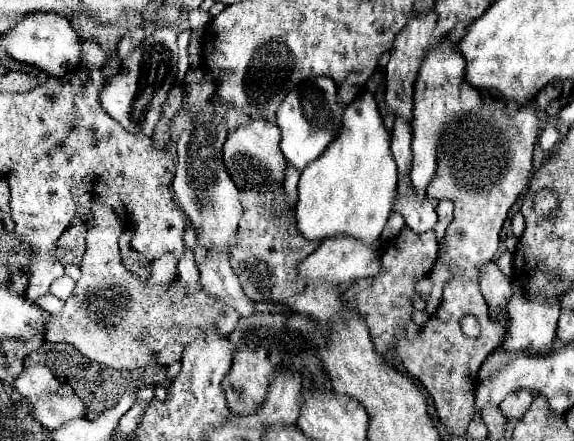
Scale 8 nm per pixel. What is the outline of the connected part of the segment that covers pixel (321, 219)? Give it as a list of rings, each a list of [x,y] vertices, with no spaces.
[[[371,93],[359,95],[351,101],[341,117],[341,131],[329,143],[325,153],[309,163],[301,171],[299,179],[299,199],[297,199],[297,229],[307,239],[327,239],[333,235],[351,235],[365,243],[375,243],[381,237],[381,231],[391,213],[391,199],[397,189],[397,165],[391,155],[391,135],[383,125],[381,113]]]

